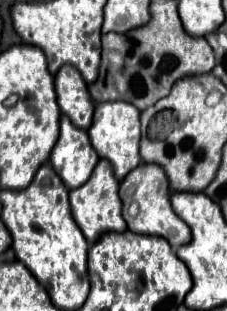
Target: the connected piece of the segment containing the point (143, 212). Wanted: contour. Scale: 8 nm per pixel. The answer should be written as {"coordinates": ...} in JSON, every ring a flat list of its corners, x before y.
{"coordinates":[[146,162,136,166,120,182,120,198,122,198,122,204,124,204,122,214,124,214,124,220,128,224,128,230,142,232,142,234,152,234,152,236,162,236,174,248,182,246,184,242,190,240,188,226,184,226,184,222,180,222,180,218,176,218,176,212,170,206,170,188,168,188,168,178,166,178,162,166,146,164]]}

